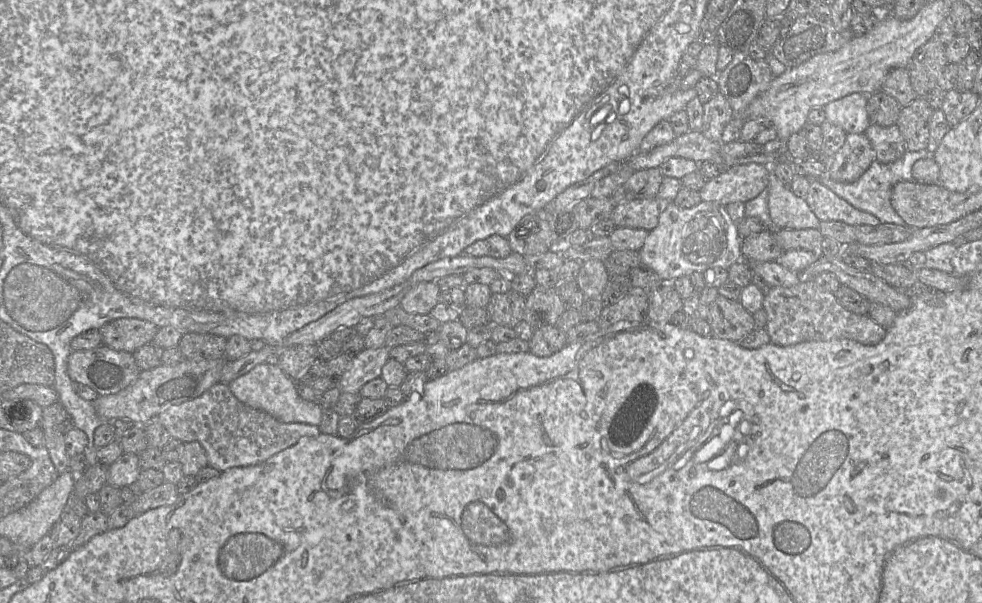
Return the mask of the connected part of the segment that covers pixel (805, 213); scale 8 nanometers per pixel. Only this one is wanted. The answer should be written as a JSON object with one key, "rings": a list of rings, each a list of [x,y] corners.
{"rings":[[[773,174],[768,185],[768,210],[774,229],[818,229],[820,225],[806,200],[796,196]]]}

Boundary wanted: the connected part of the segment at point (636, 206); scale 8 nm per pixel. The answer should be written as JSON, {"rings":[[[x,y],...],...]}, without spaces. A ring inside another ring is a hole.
{"rings":[[[658,198],[636,199],[616,205],[611,218],[617,227],[650,232],[659,223],[662,208],[663,203]]]}

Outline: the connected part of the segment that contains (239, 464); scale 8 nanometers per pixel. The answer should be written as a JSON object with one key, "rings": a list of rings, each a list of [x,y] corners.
{"rings":[[[217,383],[200,396],[159,413],[157,420],[173,439],[183,443],[199,442],[208,457],[208,465],[221,472],[259,465],[273,455],[293,446],[301,437],[319,436],[318,426],[284,423],[270,414],[240,402],[226,383]]]}

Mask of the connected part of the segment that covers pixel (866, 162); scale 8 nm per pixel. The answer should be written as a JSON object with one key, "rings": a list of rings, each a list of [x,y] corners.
{"rings":[[[847,134],[843,146],[826,160],[826,173],[835,181],[852,183],[857,181],[875,160],[875,152],[865,135]]]}

